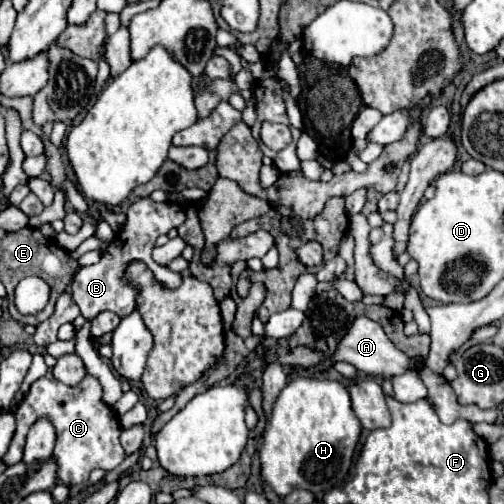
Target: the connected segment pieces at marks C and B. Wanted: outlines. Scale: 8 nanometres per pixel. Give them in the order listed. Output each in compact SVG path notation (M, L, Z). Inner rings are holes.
M86 375L76 387L64 385L52 377L40 377L30 385L26 397L14 409L14 417L16 433L10 443L10 449L2 457L2 463L6 467L22 461L26 435L30 427L42 417L46 417L56 429L56 475L66 487L86 483L92 469L112 471L126 457L120 445L122 427L120 421L116 421L116 411L102 401L102 385L92 375Z
M142 197L142 199L136 199L130 205L126 217L128 217L128 221L126 221L124 229L114 237L114 241L102 253L102 259L96 265L80 267L76 271L76 275L74 275L74 279L72 279L70 295L76 301L76 305L80 307L82 317L88 319L88 321L94 319L102 311L112 311L112 313L116 313L120 317L126 317L126 315L130 315L134 311L136 291L132 287L126 287L122 283L124 267L132 259L144 261L152 269L152 273L158 279L158 283L162 283L166 287L178 287L178 283L182 281L182 275L180 273L174 273L166 265L158 265L152 259L152 247L154 247L154 241L162 233L168 233L172 227L180 227L186 221L186 209L182 205L178 205L178 203L172 203L172 201L168 201L168 203L156 203L150 197Z

